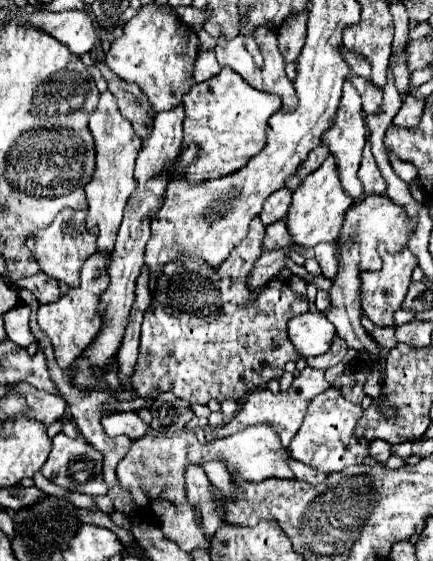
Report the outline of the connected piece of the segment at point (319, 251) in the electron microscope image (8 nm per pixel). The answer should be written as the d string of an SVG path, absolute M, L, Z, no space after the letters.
M321 244L315 248L315 258L323 270L325 278L333 278L337 270L337 246L335 244Z

